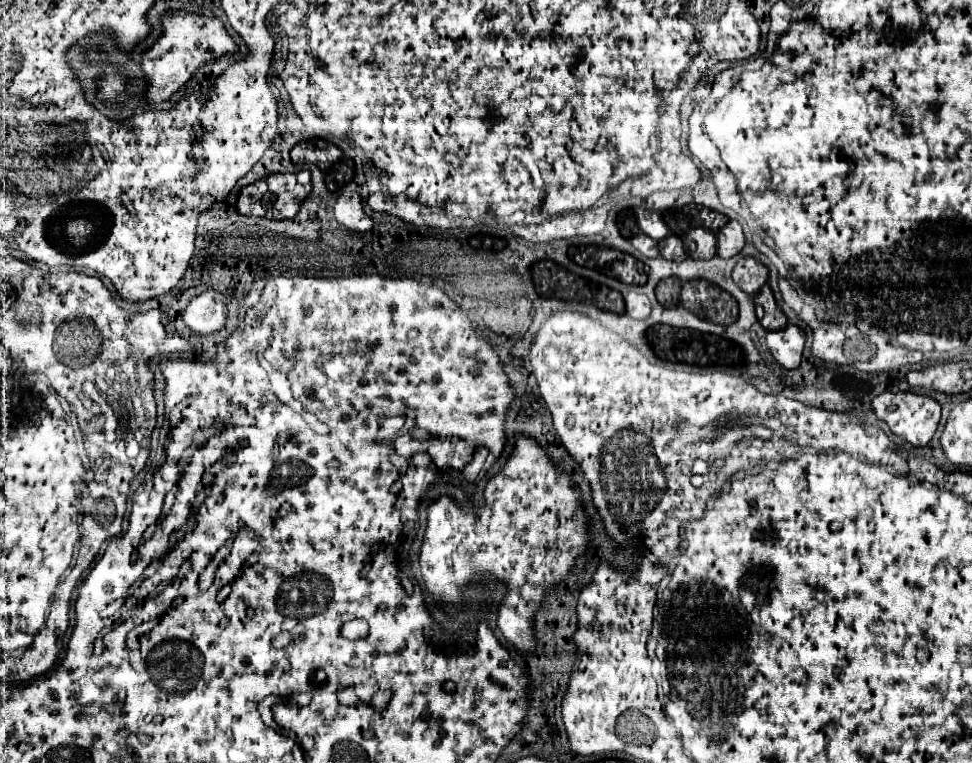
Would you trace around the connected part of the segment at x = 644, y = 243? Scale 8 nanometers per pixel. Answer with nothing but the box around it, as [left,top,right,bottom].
[632,235,660,257]

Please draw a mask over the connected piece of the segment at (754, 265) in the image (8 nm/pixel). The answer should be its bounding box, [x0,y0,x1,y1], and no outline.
[732,257,768,295]

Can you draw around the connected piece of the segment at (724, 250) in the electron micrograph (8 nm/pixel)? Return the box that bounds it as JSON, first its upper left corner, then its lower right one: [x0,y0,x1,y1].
[716,221,744,259]

